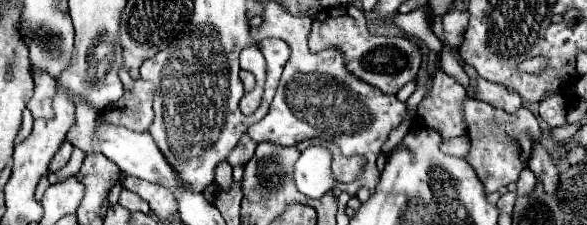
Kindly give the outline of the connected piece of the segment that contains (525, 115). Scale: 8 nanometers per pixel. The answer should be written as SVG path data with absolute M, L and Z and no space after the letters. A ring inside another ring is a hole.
M466 99L464 101L464 119L468 125L468 135L472 143L472 151L466 161L476 169L480 181L486 187L486 193L498 191L512 181L518 181L518 175L528 165L528 157L532 153L532 145L544 139L544 133L538 125L538 119L528 111L520 109L514 115L504 109L496 109L484 101ZM520 143L526 143L526 157L520 153Z

